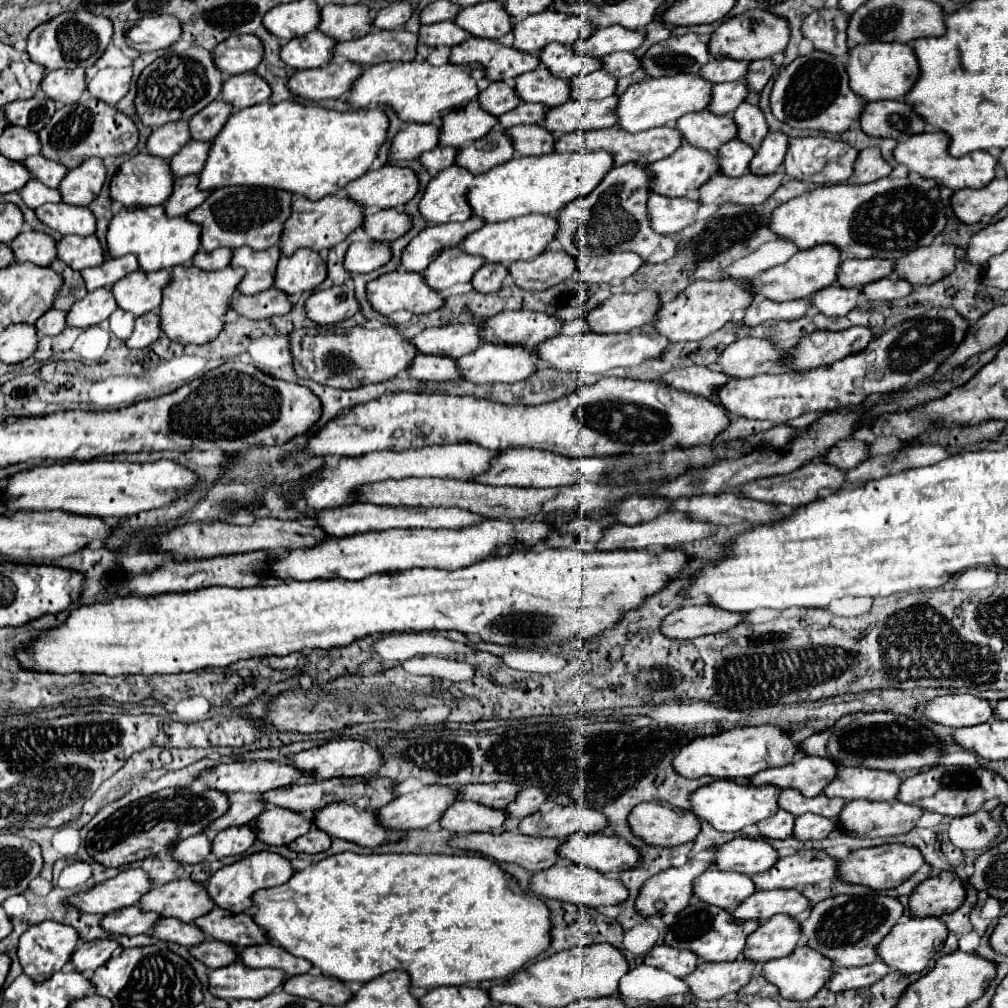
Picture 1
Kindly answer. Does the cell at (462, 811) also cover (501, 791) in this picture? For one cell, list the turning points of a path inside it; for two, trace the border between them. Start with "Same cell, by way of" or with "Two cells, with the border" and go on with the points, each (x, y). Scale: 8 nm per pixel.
Two cells, with the border (457, 799), (460, 799), (461, 801), (477, 802), (478, 804), (488, 806), (489, 809), (504, 809)

